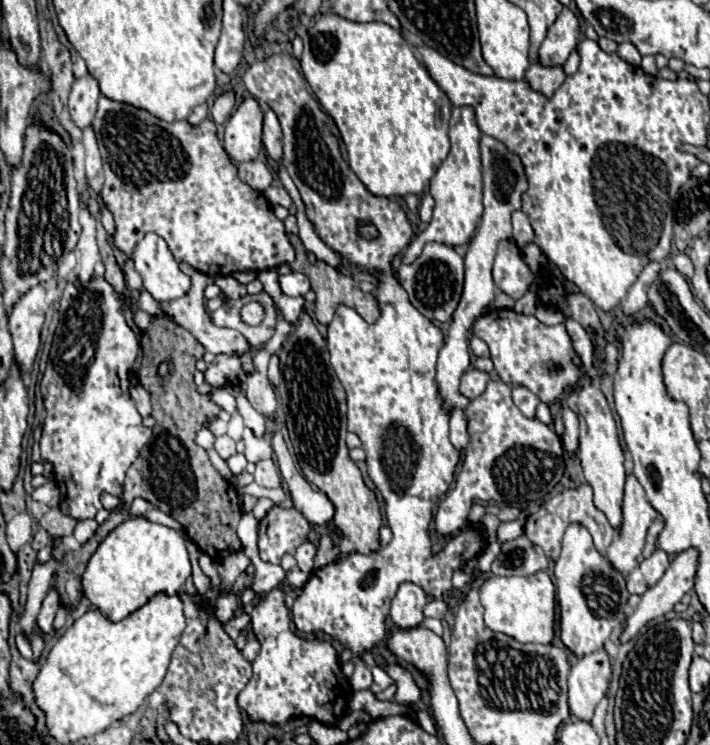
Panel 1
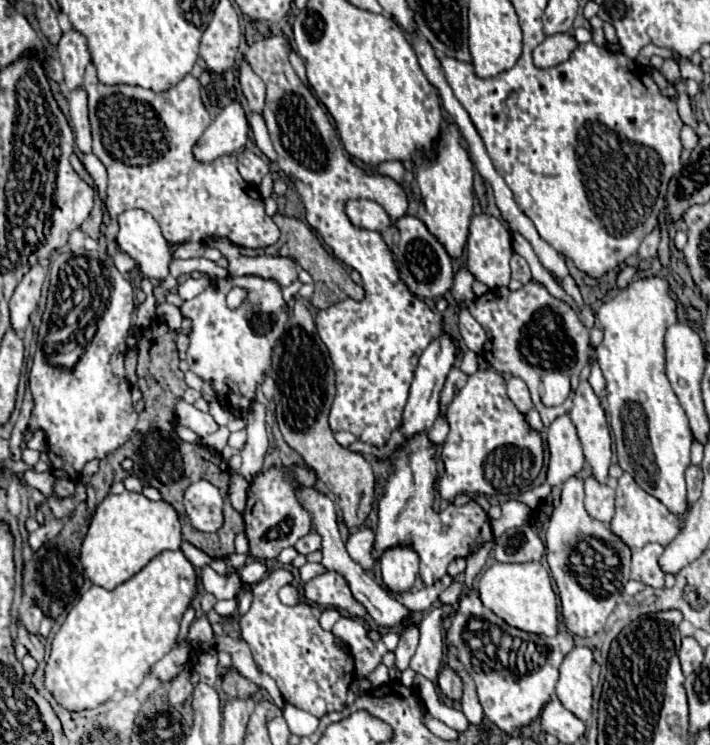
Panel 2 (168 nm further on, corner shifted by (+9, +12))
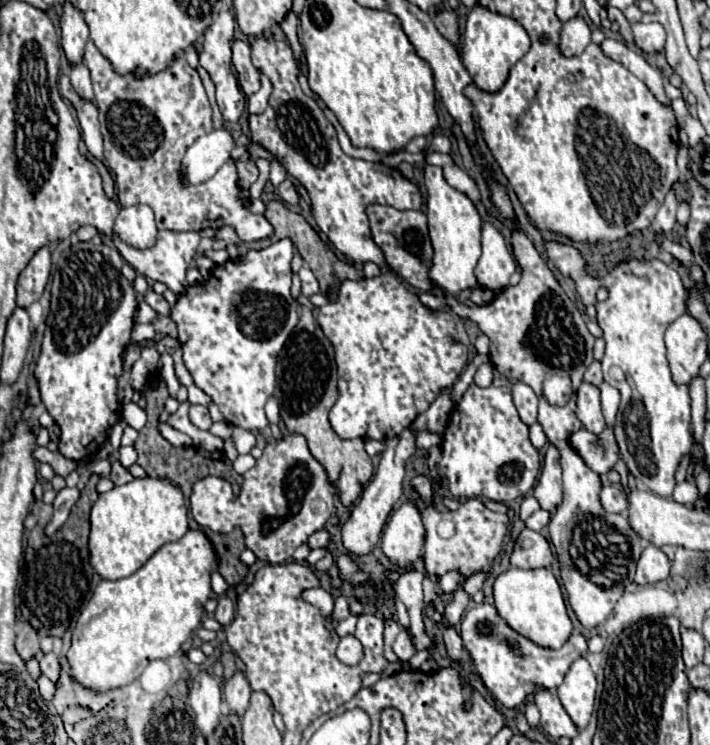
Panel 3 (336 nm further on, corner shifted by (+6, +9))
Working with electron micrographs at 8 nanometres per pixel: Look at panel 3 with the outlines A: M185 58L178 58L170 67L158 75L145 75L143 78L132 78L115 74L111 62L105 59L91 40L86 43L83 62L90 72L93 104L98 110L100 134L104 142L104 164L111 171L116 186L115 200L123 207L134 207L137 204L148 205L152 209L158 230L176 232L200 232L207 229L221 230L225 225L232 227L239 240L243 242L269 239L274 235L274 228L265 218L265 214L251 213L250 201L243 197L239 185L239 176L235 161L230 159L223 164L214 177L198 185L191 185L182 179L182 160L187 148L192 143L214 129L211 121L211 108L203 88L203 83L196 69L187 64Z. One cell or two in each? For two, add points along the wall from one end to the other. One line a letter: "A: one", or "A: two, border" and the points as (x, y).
A: one

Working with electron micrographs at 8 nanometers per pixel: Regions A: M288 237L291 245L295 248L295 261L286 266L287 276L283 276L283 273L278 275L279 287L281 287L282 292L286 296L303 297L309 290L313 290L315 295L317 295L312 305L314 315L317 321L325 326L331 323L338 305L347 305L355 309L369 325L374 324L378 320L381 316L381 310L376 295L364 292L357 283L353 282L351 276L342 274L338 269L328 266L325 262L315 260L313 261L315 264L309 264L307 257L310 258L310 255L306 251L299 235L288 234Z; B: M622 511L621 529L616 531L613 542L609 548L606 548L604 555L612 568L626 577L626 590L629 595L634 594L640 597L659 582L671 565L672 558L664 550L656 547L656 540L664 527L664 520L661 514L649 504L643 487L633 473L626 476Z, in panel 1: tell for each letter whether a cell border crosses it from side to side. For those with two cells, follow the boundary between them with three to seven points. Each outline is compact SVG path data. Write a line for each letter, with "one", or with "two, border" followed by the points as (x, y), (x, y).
A: two, border (287, 270), (304, 273), (309, 281), (310, 289)
B: two, border (656, 549), (645, 557), (626, 577)

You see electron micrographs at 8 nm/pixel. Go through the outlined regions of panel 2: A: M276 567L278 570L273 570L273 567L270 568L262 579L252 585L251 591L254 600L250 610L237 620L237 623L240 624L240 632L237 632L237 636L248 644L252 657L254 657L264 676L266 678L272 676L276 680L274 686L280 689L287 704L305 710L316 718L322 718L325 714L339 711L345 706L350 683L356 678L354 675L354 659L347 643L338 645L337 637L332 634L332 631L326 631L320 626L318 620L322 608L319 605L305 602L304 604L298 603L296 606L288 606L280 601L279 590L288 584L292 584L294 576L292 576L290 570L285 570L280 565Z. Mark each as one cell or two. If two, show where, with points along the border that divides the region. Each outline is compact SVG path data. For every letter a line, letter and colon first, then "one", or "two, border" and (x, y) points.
A: one

